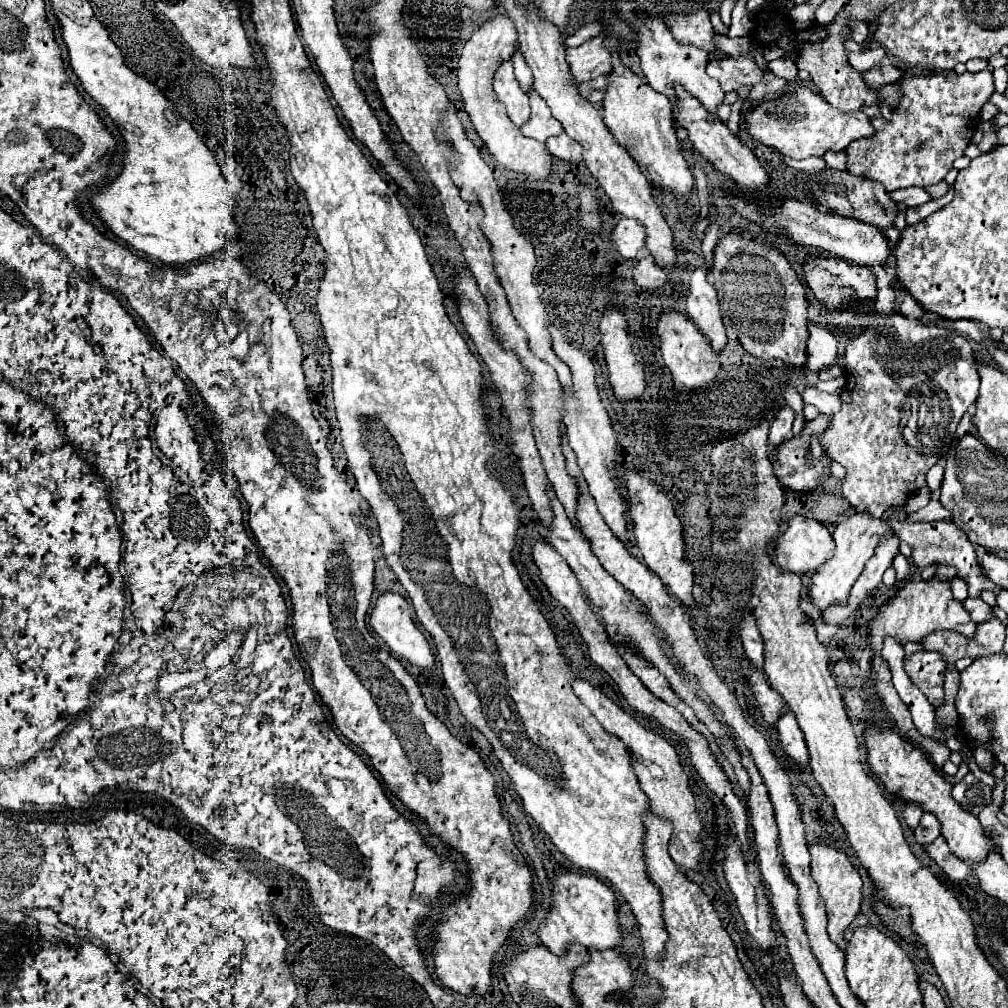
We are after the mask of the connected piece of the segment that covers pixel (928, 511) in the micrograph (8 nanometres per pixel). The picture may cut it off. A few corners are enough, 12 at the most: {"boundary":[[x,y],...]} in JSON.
{"boundary":[[936,498],[912,520],[948,520],[950,512]]}

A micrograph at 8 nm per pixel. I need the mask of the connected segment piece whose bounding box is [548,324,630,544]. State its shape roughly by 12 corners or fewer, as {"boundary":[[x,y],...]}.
{"boundary":[[554,324],[550,344],[570,366],[562,420],[610,530],[630,544],[618,486],[618,442],[596,370]]}

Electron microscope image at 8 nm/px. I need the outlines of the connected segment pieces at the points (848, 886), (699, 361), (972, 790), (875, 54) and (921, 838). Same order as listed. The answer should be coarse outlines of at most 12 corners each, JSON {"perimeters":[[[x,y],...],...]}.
{"perimeters":[[[812,844],[812,878],[826,900],[828,936],[860,912],[862,878],[846,854]],[[678,310],[658,314],[662,358],[674,380],[700,388],[718,356]],[[972,774],[954,784],[952,798],[970,814],[980,814],[992,788]],[[882,47],[865,53],[848,52],[848,62],[866,72],[885,56]],[[922,814],[914,840],[928,846],[940,836],[938,820]]]}

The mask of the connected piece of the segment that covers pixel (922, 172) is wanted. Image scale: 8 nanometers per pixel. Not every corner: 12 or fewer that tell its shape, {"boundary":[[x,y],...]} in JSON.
{"boundary":[[992,72],[898,82],[892,118],[846,148],[888,192],[944,180]]}

